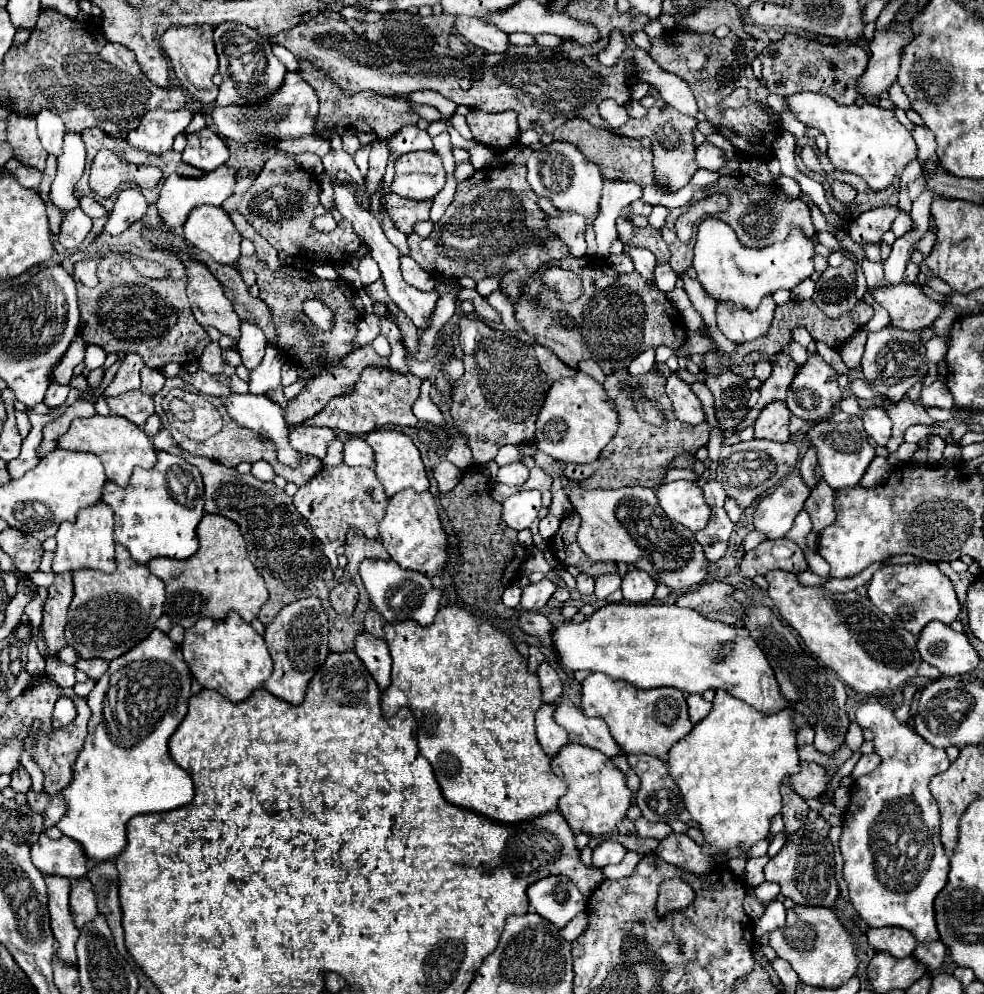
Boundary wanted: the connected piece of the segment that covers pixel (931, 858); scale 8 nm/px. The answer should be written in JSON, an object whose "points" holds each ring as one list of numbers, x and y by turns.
{"points":[[879,702,863,704,857,710,857,724,873,732,873,746,881,764,871,774,853,782,851,804,841,822,843,834,839,846,845,862,843,878,849,886,849,900,869,928,897,926,909,930,921,944,935,942,939,934,933,922,933,900,947,882,949,858,939,840,939,810,929,792,929,780,949,768,949,758,945,750,927,744,907,722,899,722,891,706]]}

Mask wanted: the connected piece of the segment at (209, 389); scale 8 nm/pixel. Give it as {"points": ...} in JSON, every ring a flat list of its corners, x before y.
{"points":[[183,370,181,372,181,376,187,380,187,382,191,382,195,388,199,388,203,394,207,394,207,396,219,396,219,398,227,398,227,396,231,396,233,392,231,392,231,380,229,380,229,376,227,374,209,374,209,372,205,372,205,370,197,370,195,374,191,374,191,376,187,376,187,372]]}

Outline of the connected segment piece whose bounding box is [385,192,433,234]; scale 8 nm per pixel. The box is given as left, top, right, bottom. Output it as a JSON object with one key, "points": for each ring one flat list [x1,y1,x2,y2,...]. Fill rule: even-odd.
{"points":[[389,194,387,200,385,200,385,206,391,214,391,218,395,220,395,228,405,232,405,234,411,234,413,232,413,226,417,222,423,222,429,218,429,208,431,208,431,200,425,200,425,202,417,202,417,200,409,200,409,198,401,198,397,194]]}

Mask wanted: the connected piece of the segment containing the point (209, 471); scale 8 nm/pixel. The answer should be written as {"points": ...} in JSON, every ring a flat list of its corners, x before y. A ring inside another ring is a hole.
{"points":[[191,456,187,460,195,464,205,482,205,510,213,514,221,514,239,524,249,550,249,560,257,566,259,574,265,578,265,586,269,590,269,600,259,612,261,624,269,626,273,618,279,614,283,606,295,602,305,596,321,598,325,612,329,616,329,650,331,652,347,652,353,650,355,636,363,632,363,618,371,606,365,590,359,590,359,600,355,612,345,616,335,612,329,602,329,592,339,584,335,578,329,560,325,558,321,544,315,540,309,522,297,512,293,500,285,494,285,490,277,488,273,482,257,480,251,474,239,474,235,468,221,466,209,458]]}

